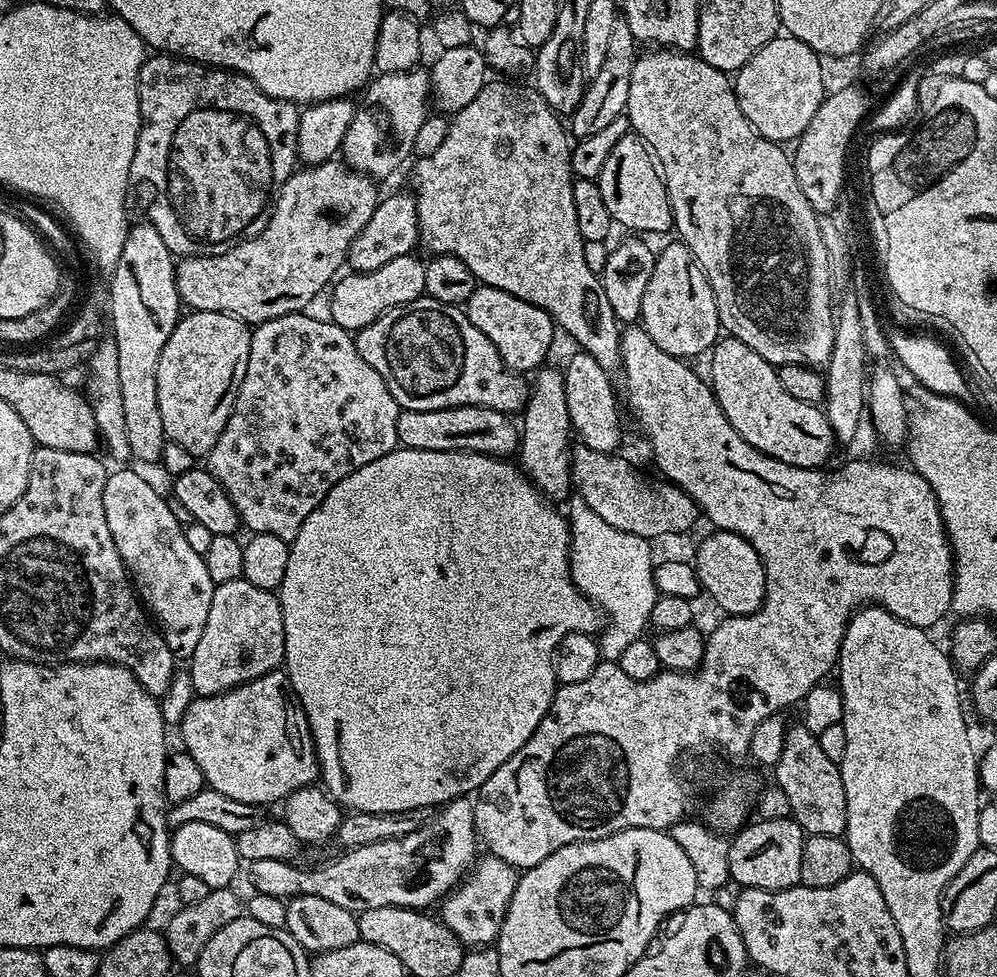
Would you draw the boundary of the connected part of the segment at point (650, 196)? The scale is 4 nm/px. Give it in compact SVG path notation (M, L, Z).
M629 134L618 138L614 150L610 150L610 158L606 158L606 166L602 166L598 183L606 201L606 210L610 210L619 227L621 224L629 228L627 231L632 234L673 231L672 207L664 178L642 137Z

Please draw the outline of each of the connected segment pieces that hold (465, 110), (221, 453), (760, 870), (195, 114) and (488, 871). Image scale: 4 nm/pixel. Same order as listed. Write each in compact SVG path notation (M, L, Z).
M496 78L485 83L482 90L478 90L478 98L470 102L470 106L462 106L460 112L451 117L446 138L438 150L429 156L421 156L415 162L416 169L412 172L412 184L416 197L416 217L418 218L418 230L420 231L419 243L424 244L428 254L432 256L453 256L462 258L466 266L470 266L470 274L474 274L480 284L489 284L498 290L506 290L552 315L552 319L559 331L577 340L579 347L589 352L600 363L602 370L610 374L621 371L622 357L620 354L620 334L622 325L616 319L610 301L606 298L606 290L602 290L602 282L594 269L587 265L583 254L584 239L578 234L578 218L574 215L574 190L572 189L572 144L570 132L557 112L551 108L542 98L542 94L535 87L524 85L524 82L509 82L504 78Z
M295 312L286 314L282 318L267 320L252 328L252 341L250 342L250 362L246 362L246 374L242 378L242 386L238 386L236 401L232 407L230 418L218 438L218 442L209 450L206 457L206 467L212 473L212 477L217 480L226 490L230 502L234 502L236 513L240 515L240 523L249 533L255 534L274 534L274 538L292 541L299 536L302 530L302 522L310 518L310 514L316 511L317 506L324 502L326 494L338 482L348 479L350 474L358 470L358 466L372 464L374 458L391 456L395 453L398 445L398 418L401 409L398 402L394 402L394 394L382 382L382 374L362 358L356 349L356 341L353 333L348 329L332 323L331 319L315 320L314 317L308 316L304 312Z
M791 818L753 819L745 823L729 843L729 874L731 883L740 888L758 890L786 890L800 884L802 874L802 846L806 833Z
M152 54L147 57L140 71L138 82L140 99L140 133L134 150L134 162L130 162L128 182L131 195L136 196L136 204L144 211L143 219L162 234L162 242L171 250L173 257L213 256L222 254L244 240L254 238L265 226L266 217L274 204L277 191L292 177L298 164L296 143L298 142L298 122L301 109L288 100L267 96L250 78L241 72L230 72L227 68L210 64L199 64L196 60L186 60L171 54Z
M481 855L472 865L467 876L444 897L439 905L439 919L465 946L495 945L510 898L516 889L517 869L511 868L502 858Z

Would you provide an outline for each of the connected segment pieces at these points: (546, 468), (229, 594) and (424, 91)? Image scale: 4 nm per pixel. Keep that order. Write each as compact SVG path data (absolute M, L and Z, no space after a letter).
M544 366L535 373L534 379L530 384L530 395L528 403L522 409L522 417L524 416L524 428L520 432L520 443L518 445L519 467L522 469L525 477L532 481L532 485L539 490L552 502L567 501L572 487L572 455L570 449L574 443L572 433L572 423L570 422L570 414L566 410L566 390L564 389L564 374L559 367L548 368Z
M243 578L234 582L216 585L214 598L210 598L210 614L206 617L206 626L202 626L202 638L198 641L198 646L194 646L194 654L190 657L190 667L187 669L190 678L194 682L194 690L197 696L217 696L223 692L230 692L233 688L242 686L254 678L258 678L267 672L277 671L284 662L284 610L282 600L275 591L267 592L258 586L254 586L250 581Z
M417 66L408 72L379 73L369 79L363 89L364 105L356 109L350 122L350 130L346 130L346 138L342 149L343 163L364 176L381 178L388 176L399 164L404 164L408 156L413 155L414 138L421 128L422 122L430 115L430 76L423 67Z

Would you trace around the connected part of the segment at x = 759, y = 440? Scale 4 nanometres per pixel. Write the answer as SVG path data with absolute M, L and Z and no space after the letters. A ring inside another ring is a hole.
M721 338L711 349L711 356L712 393L716 396L718 406L722 406L722 414L728 419L730 426L734 426L734 430L738 430L738 434L742 438L746 438L746 442L750 442L750 446L754 446L762 454L766 454L770 458L778 458L778 462L786 462L790 466L813 470L825 467L823 464L832 456L836 435L823 407L810 402L798 402L798 398L786 394L786 389L782 386L774 365L766 362L766 358L762 358L762 354L754 354L754 350L750 350L750 346L746 346L746 342Z

